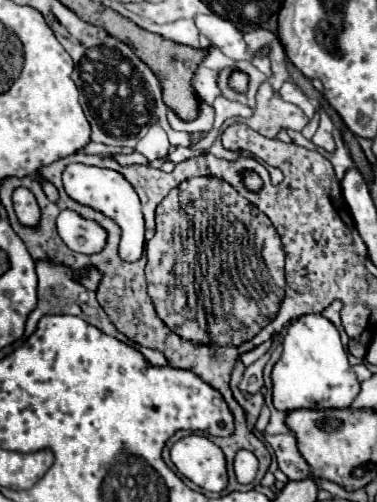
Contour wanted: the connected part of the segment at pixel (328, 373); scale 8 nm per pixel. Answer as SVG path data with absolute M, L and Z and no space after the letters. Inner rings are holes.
M306 314L286 330L282 356L272 368L272 404L276 410L348 408L358 396L360 382L342 348L340 334L322 314Z

